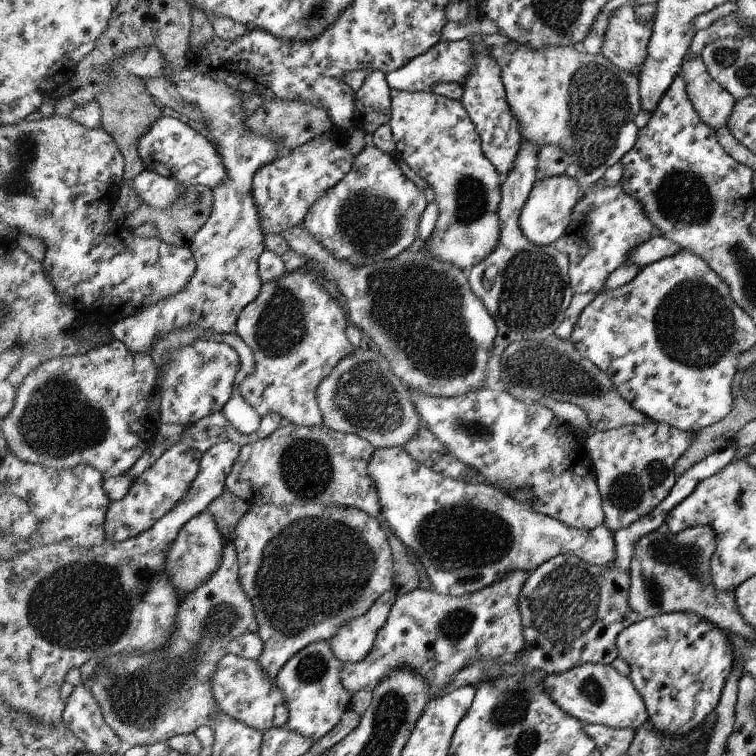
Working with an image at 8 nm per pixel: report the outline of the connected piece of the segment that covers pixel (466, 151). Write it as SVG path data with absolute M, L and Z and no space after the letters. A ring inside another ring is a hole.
M391 90L391 110L389 122L392 137L397 149L397 160L406 162L406 165L414 172L417 173L432 189L433 200L439 211L439 218L436 222L432 235L428 241L420 243L420 246L425 251L429 251L431 255L437 257L440 261L451 263L459 268L466 268L469 270L476 264L482 263L482 260L488 257L497 247L498 240L501 239L500 228L500 203L501 203L501 184L502 176L497 172L496 166L492 164L488 157L485 156L482 145L481 136L476 130L476 126L472 122L469 114L466 113L465 106L460 101L451 100L450 98L434 94L434 92L405 92L398 90Z

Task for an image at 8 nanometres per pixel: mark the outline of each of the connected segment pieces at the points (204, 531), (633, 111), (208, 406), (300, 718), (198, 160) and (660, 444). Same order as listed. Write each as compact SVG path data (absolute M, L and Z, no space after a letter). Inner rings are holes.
M208 510L190 520L169 553L169 566L167 567L173 576L173 583L177 589L180 588L182 598L207 583L221 568L224 556L224 535L218 528L214 514Z
M500 33L482 35L481 40L489 50L489 56L501 69L505 97L514 117L521 122L521 141L533 143L538 150L547 145L557 145L567 155L569 165L577 168L574 179L582 190L594 186L603 179L612 165L620 162L637 144L638 128L634 118L640 112L638 80L635 75L618 69L602 54L586 53L581 47L555 45L544 49L528 49L518 45Z
M216 336L174 351L161 372L163 422L192 426L212 414L222 413L230 403L240 370L241 358L237 350Z
M328 641L310 644L284 664L278 672L275 686L282 693L285 708L288 709L286 728L316 743L341 724L346 712L352 707L352 694L345 688L342 670L343 663Z
M163 116L157 124L142 138L139 152L147 170L155 171L164 177L176 178L186 186L200 185L216 189L221 186L229 173L224 165L222 156L214 144L196 132L190 124L182 122L174 116Z
M653 420L646 425L591 432L584 446L598 472L597 488L602 488L604 524L612 532L617 534L628 529L666 499L677 481L675 465L690 450L694 434Z

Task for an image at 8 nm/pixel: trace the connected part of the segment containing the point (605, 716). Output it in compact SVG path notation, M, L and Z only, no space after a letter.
M585 663L564 673L544 676L543 683L562 710L584 724L637 731L650 719L644 698L637 692L632 678L618 673L611 665Z

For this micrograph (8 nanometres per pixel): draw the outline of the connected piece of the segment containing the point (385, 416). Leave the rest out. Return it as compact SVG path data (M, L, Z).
M362 344L318 388L323 425L340 434L356 434L378 449L402 447L423 426L408 390L380 352L372 344Z

